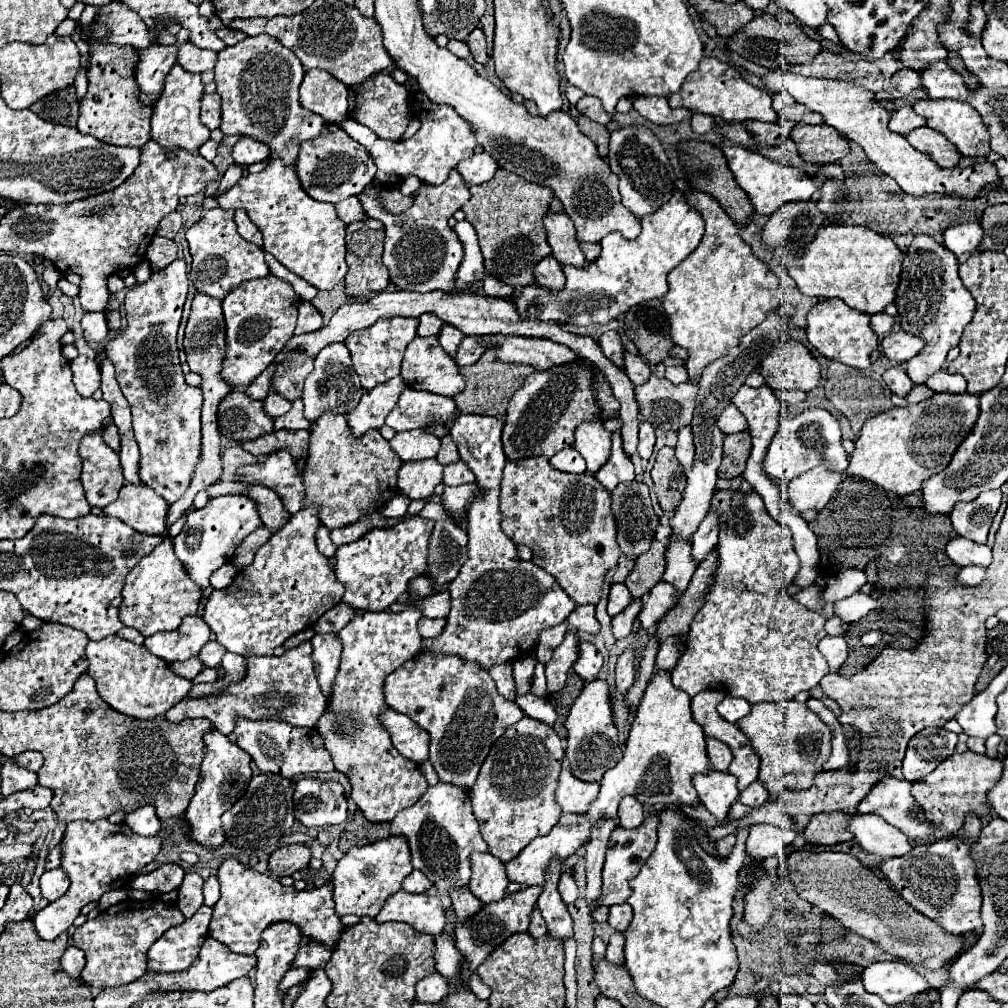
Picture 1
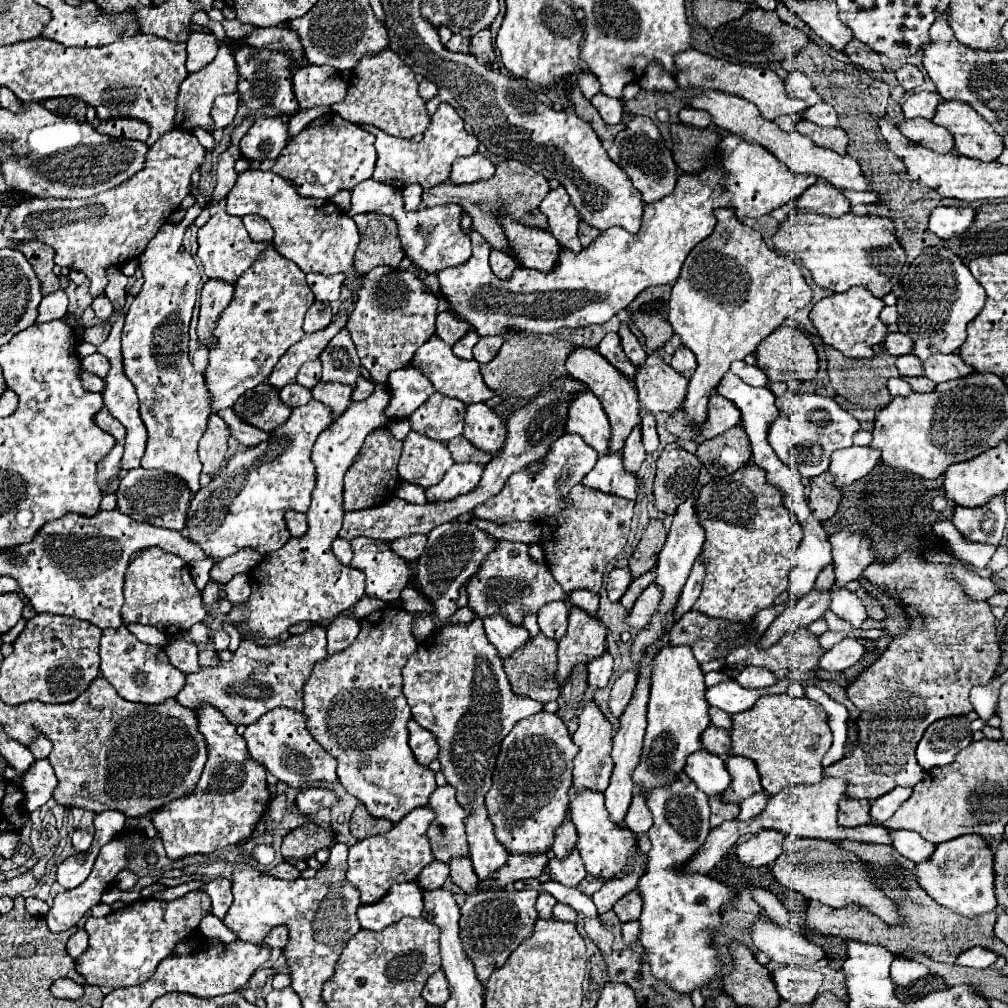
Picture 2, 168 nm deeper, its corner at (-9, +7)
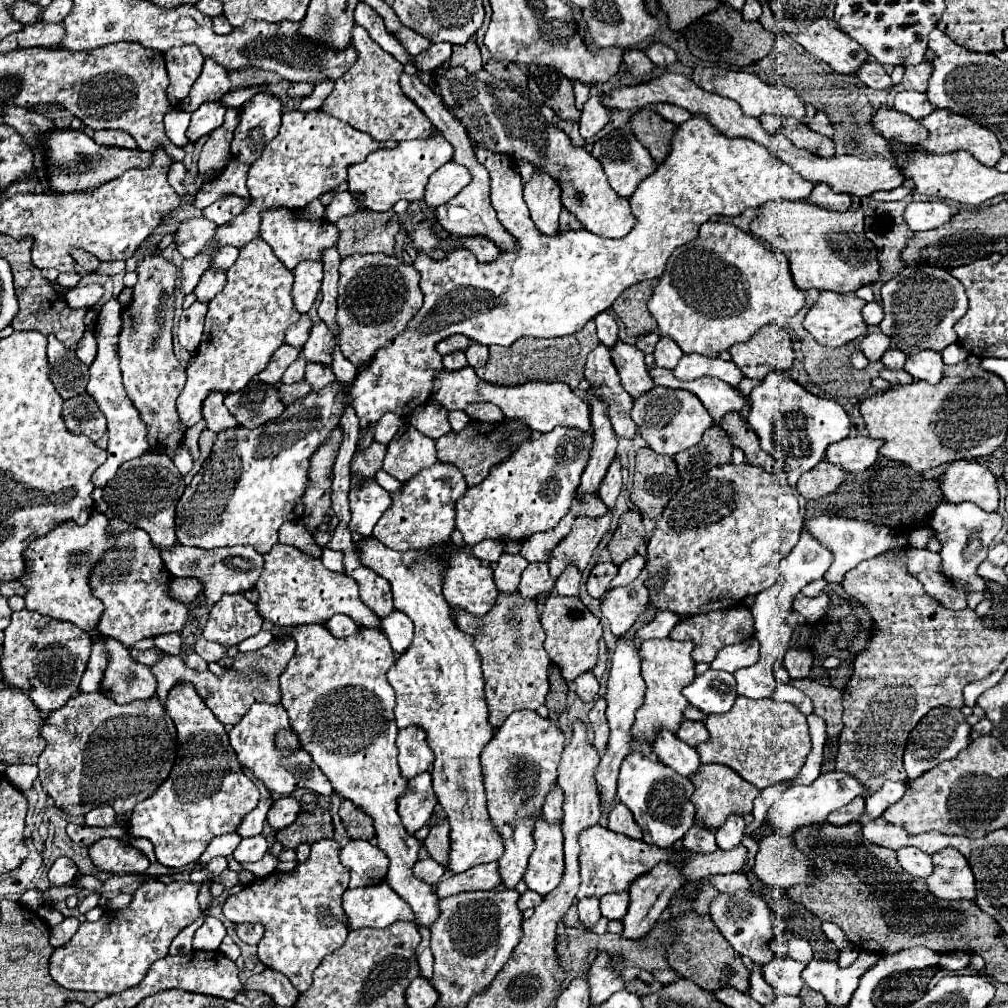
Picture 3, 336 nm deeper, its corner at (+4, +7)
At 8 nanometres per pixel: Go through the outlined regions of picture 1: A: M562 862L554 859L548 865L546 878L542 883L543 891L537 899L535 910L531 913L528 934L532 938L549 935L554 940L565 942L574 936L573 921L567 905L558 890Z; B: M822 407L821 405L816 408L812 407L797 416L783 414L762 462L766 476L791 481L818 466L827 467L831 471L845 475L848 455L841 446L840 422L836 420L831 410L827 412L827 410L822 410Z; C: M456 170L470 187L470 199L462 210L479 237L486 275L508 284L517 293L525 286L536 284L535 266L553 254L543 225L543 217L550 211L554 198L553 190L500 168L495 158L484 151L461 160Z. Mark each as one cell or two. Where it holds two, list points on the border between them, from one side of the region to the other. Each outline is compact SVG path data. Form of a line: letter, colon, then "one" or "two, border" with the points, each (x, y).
A: two, border (537, 906), (545, 923), (547, 934)
B: one
C: two, border (499, 168), (489, 179), (469, 186)

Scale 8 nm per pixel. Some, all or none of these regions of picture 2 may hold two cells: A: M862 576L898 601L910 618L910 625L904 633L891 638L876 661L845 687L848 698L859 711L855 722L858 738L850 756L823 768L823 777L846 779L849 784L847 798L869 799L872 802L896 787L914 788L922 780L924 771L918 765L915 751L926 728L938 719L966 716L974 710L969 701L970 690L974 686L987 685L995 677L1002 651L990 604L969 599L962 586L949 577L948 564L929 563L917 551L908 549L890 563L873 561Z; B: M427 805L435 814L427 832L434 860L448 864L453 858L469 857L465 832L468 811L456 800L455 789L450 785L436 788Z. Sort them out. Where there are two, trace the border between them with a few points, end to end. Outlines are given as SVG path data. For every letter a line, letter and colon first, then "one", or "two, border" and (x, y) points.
A: one
B: one

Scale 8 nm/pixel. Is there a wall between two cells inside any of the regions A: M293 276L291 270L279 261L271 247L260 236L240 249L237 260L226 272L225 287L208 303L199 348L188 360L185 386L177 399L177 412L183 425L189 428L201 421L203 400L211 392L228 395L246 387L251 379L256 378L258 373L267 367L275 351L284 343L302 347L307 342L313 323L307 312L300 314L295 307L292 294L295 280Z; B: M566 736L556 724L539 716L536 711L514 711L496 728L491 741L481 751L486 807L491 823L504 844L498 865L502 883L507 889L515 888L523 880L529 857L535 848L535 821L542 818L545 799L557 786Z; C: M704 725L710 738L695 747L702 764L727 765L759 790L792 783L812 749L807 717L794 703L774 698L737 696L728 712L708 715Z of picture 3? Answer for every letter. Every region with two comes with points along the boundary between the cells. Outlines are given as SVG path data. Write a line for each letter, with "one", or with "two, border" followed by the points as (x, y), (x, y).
A: two, border (300, 314), (297, 320), (285, 331), (285, 342)
B: one
C: one

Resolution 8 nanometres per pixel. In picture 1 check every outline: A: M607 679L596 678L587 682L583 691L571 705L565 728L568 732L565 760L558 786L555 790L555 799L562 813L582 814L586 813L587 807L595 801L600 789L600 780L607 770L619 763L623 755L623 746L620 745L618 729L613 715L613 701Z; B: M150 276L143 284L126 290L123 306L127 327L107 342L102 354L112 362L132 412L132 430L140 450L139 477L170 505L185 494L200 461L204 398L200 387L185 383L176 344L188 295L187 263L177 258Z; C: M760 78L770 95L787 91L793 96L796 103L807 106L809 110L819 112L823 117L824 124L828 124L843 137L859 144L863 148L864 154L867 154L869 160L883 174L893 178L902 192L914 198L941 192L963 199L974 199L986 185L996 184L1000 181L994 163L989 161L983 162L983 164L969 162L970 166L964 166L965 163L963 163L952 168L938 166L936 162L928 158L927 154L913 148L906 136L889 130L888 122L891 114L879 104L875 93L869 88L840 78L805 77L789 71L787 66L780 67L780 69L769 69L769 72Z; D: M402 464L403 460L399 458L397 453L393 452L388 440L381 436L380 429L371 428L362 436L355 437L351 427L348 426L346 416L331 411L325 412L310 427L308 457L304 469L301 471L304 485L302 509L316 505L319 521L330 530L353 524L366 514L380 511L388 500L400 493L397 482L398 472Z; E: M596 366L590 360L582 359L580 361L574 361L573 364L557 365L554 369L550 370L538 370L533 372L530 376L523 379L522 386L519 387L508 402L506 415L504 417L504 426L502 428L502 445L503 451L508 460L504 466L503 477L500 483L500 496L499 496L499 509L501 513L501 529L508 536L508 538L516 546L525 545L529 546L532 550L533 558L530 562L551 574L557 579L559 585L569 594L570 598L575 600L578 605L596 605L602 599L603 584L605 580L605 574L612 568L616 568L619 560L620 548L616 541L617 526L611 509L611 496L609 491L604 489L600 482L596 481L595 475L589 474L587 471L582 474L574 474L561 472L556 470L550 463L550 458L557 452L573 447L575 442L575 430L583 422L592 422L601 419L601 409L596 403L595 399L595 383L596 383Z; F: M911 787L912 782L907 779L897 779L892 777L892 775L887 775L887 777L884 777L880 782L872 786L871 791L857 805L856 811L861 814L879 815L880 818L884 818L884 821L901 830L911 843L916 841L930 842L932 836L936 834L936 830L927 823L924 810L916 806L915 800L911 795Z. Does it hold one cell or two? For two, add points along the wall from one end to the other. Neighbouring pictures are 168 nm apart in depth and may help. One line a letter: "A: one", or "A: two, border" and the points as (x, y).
A: two, border (566, 762), (570, 771), (580, 779), (599, 783)
B: one
C: one
D: one
E: two, border (549, 459), (544, 455), (535, 455), (508, 461)
F: one

